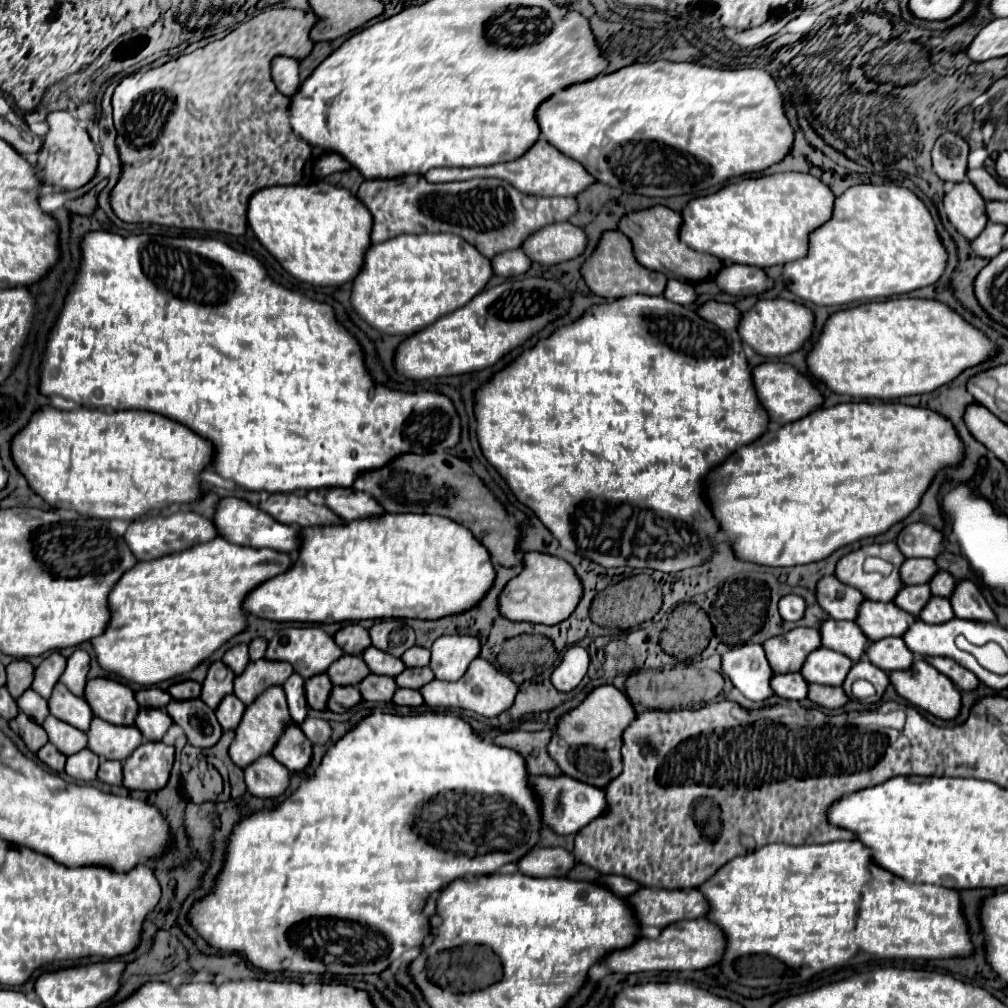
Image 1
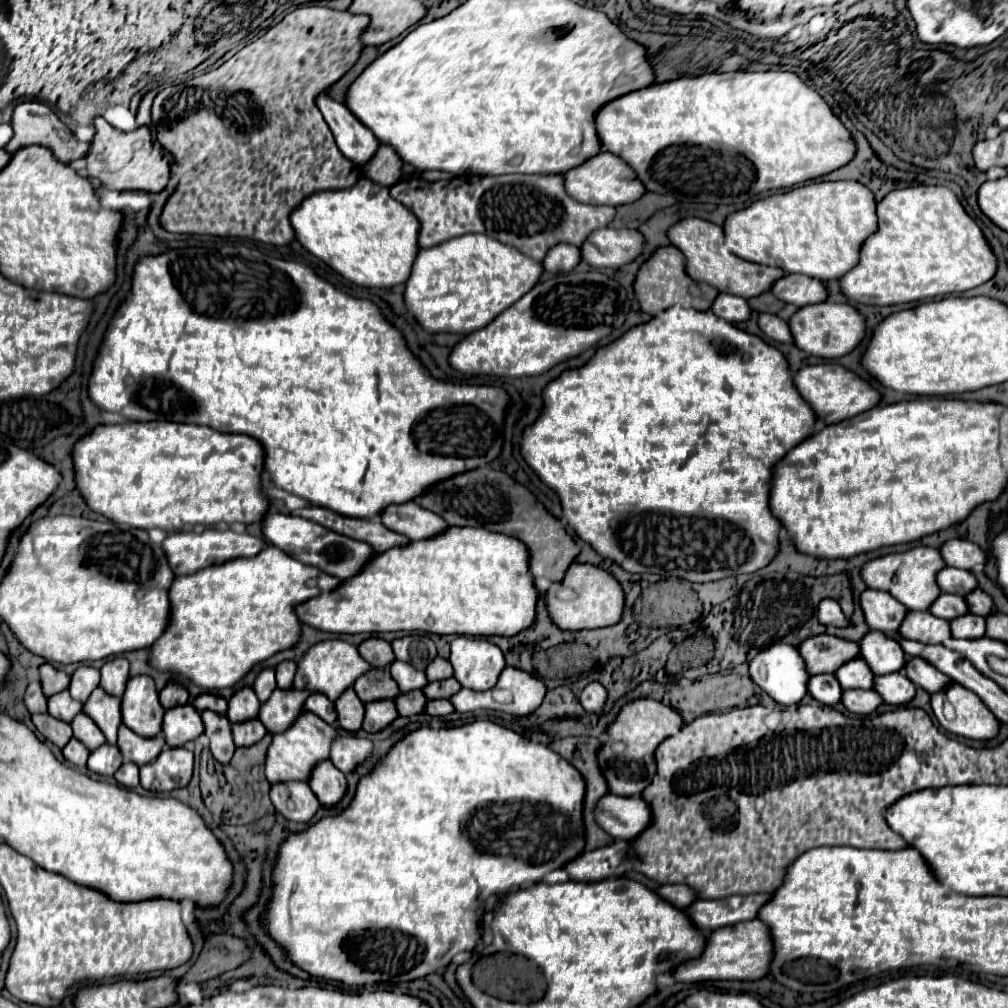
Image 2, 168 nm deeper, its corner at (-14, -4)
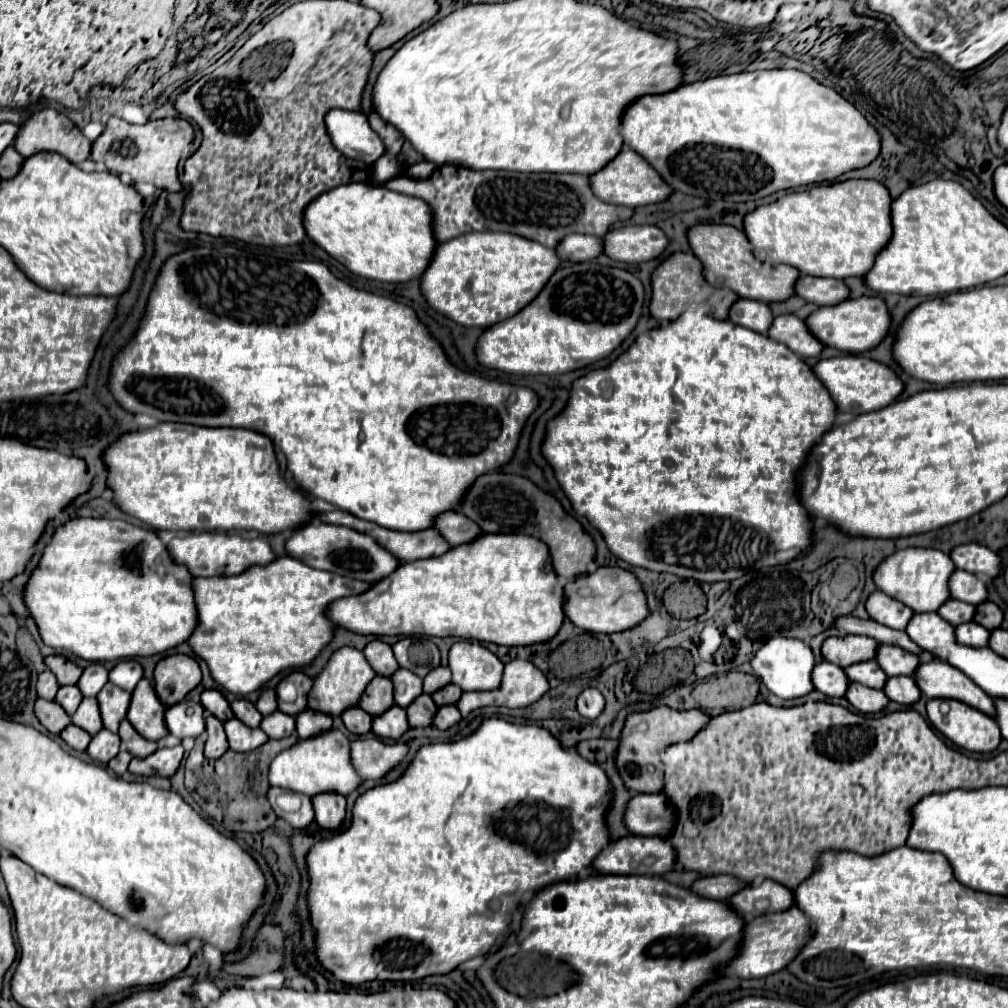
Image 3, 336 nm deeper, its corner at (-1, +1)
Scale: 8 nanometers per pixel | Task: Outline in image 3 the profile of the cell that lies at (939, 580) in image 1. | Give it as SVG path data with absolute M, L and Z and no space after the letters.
M981 602L975 610L975 616L973 620L981 626L985 626L987 630L993 630L993 628L999 628L1001 626L1001 620L1003 620L1003 612L997 608L997 604L993 602Z

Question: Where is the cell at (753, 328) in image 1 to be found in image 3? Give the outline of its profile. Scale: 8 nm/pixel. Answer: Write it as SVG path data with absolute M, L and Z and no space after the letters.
M861 296L849 298L835 306L821 306L819 310L811 312L805 318L809 332L825 346L843 350L843 352L867 352L881 342L881 338L889 332L889 312L881 298L875 296Z

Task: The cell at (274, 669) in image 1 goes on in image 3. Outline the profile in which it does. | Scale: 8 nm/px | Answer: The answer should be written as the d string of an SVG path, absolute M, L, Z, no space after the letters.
M275 710L275 712L267 714L267 716L263 716L259 726L269 738L285 738L285 736L291 736L295 732L293 730L295 718L281 712L281 710Z

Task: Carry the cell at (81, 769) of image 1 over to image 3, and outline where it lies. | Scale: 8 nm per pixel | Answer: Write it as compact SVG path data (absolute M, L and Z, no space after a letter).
M109 730L97 732L87 746L87 754L99 764L107 764L117 752L119 752L119 736L109 734Z

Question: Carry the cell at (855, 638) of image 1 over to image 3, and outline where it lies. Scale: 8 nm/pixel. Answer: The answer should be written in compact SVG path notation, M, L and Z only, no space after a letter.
M877 646L873 658L887 676L913 676L913 670L919 666L919 658L905 650L897 650L897 646Z

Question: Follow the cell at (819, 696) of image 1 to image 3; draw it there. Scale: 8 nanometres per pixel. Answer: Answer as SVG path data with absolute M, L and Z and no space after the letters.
M851 682L849 688L847 688L847 694L845 698L859 710L859 712L879 712L881 708L887 706L887 698L881 690L875 690L875 688L867 688L867 686L861 686L857 682Z

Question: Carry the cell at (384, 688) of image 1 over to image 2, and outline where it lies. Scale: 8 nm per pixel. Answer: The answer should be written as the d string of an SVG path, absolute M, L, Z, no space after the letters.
M410 691L406 695L402 693L394 701L396 701L396 707L398 707L398 713L404 715L404 717L424 713L424 707L428 703L428 699L426 699L426 695L422 695L422 691Z

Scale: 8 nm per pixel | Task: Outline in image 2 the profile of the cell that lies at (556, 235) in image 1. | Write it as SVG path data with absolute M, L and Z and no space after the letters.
M598 229L580 247L582 259L592 267L622 267L644 251L644 235L638 229Z

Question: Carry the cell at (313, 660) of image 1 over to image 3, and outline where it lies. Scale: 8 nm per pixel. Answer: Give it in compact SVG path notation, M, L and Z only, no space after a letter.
M343 646L329 656L325 668L313 678L313 686L309 692L309 708L327 712L327 714L339 718L341 710L345 710L345 706L357 706L361 692L365 690L365 686L371 682L373 676L375 676L375 672L369 666L369 662L365 660L363 652Z

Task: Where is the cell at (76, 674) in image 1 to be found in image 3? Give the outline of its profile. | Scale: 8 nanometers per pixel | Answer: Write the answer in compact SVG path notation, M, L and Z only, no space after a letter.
M131 658L117 662L109 670L109 682L123 688L123 690L127 690L127 692L133 690L133 686L141 680L141 676L143 676L141 664L137 660L131 660Z

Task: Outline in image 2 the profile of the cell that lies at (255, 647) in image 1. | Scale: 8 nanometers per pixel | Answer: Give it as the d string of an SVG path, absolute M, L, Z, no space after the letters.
M284 661L276 667L276 681L278 681L278 687L282 689L292 689L292 683L294 683L294 675L296 675L296 663L294 661Z

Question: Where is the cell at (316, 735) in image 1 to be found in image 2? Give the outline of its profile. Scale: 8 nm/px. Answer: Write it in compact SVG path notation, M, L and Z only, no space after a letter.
M340 735L338 743L334 741L332 745L332 763L348 775L358 765L362 765L372 755L372 751L374 751L374 743L370 739Z

